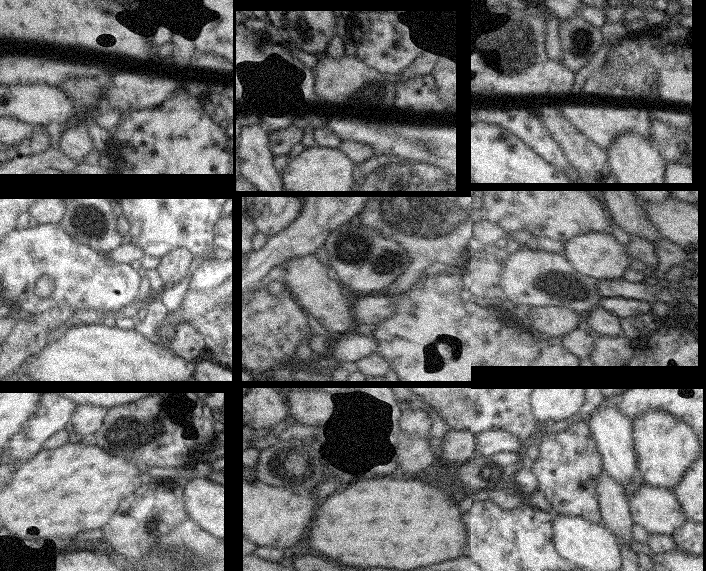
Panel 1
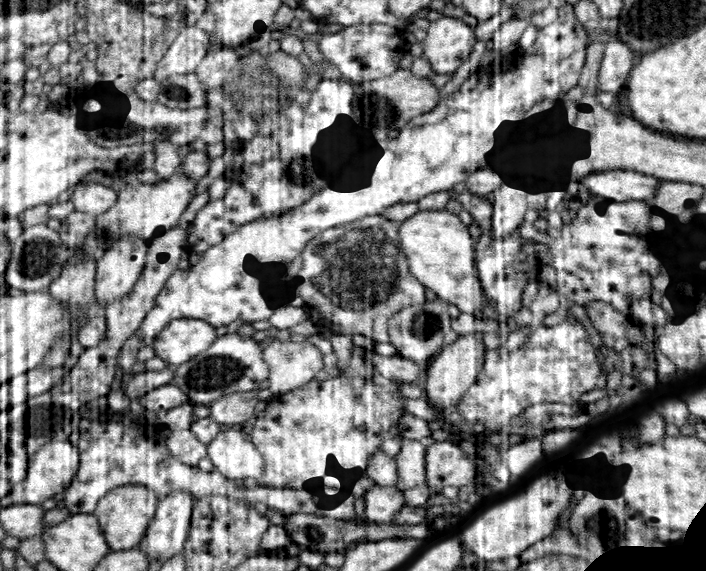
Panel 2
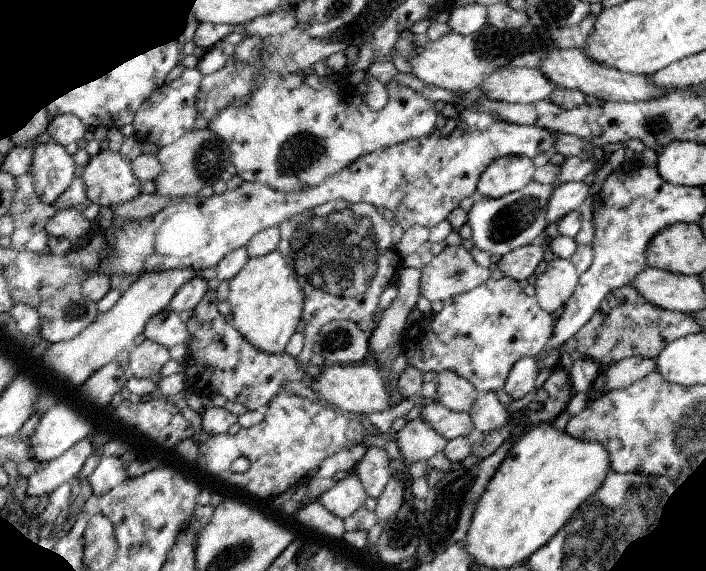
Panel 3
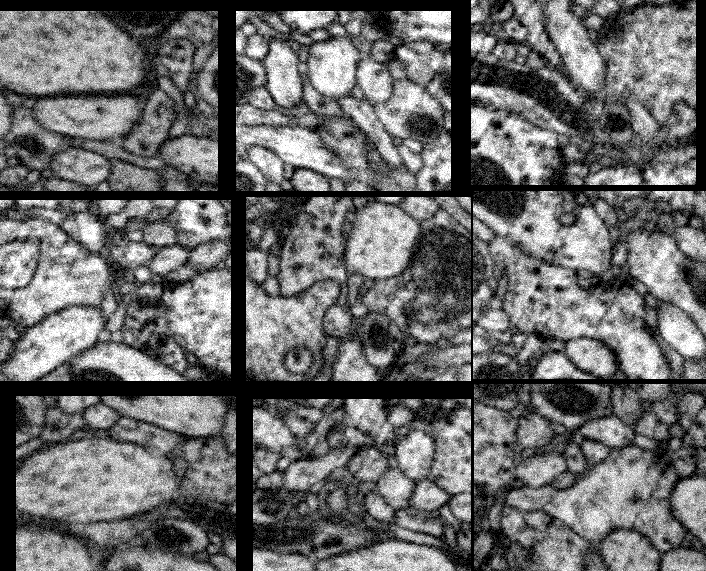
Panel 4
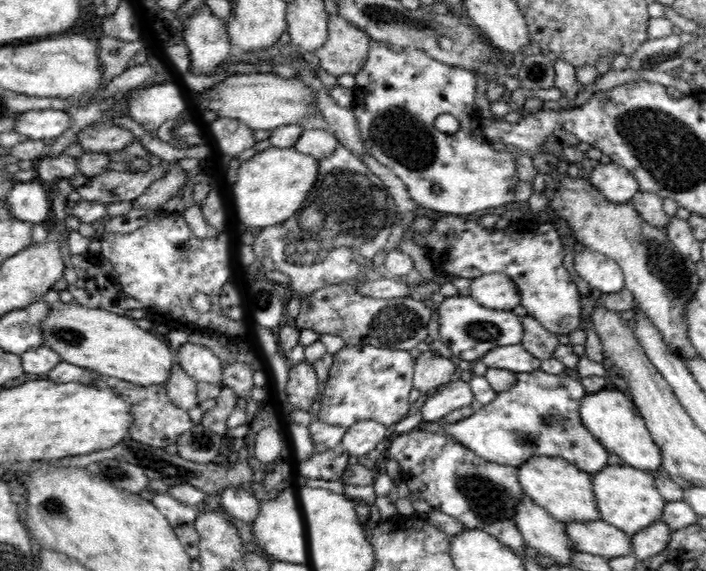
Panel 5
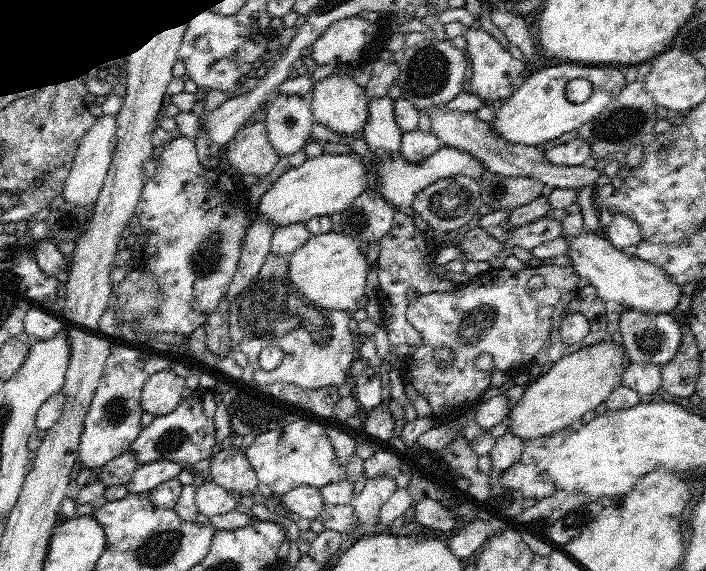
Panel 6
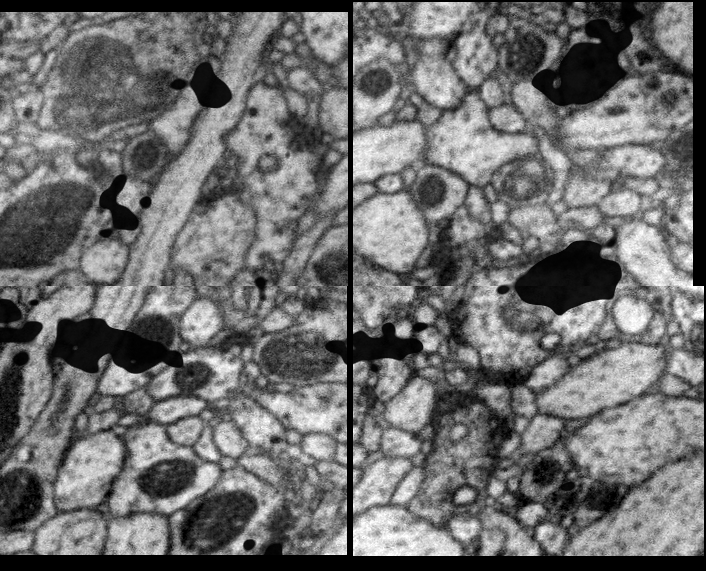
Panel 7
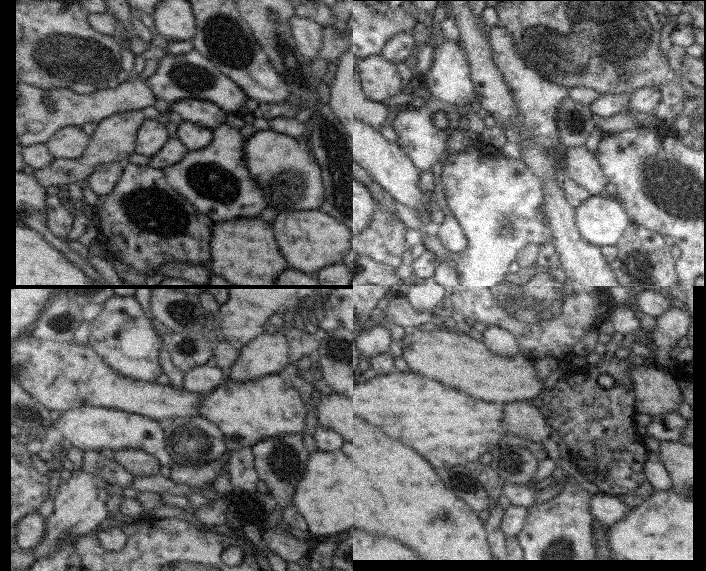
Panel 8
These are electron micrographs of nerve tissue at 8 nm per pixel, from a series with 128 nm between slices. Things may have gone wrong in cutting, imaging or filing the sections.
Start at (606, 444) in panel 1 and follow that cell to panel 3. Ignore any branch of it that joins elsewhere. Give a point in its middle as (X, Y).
(664, 290)

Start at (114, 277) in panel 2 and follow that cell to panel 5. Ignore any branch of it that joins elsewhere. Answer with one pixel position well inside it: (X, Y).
(599, 270)

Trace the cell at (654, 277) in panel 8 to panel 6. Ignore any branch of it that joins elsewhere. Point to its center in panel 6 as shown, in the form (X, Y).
(13, 353)

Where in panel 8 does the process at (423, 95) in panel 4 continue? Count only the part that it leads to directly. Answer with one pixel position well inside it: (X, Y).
(379, 80)

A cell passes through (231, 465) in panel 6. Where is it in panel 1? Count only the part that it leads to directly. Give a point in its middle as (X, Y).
(554, 322)

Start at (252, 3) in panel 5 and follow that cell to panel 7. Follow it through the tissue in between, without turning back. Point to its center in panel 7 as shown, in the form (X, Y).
(433, 78)

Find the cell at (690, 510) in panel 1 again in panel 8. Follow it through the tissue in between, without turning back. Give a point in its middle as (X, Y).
(311, 240)

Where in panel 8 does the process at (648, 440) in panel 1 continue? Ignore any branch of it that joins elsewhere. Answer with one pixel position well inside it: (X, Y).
(243, 252)

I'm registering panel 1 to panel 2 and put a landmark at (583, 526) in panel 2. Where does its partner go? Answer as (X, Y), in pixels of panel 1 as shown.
(181, 523)

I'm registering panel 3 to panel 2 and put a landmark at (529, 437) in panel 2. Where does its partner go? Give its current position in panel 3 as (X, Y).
(328, 491)

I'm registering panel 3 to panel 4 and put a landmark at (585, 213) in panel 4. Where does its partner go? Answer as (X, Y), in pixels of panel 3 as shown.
(385, 93)

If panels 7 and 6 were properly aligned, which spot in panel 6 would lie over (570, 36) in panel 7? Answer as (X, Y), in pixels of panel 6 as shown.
(469, 43)

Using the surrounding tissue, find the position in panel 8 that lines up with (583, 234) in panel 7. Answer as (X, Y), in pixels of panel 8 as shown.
(130, 497)

